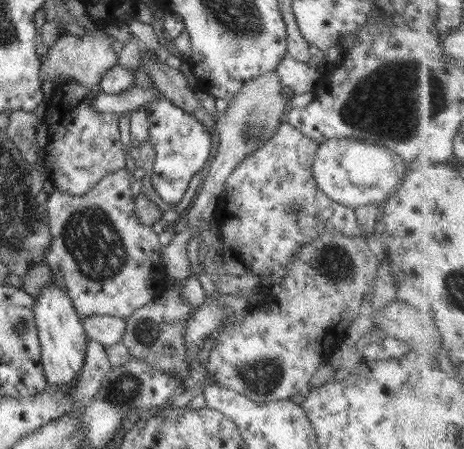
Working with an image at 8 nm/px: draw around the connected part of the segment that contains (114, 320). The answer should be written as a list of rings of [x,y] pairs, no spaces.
[[[91,315],[83,318],[81,323],[86,335],[101,343],[103,347],[121,342],[125,334],[126,320],[110,315]]]

